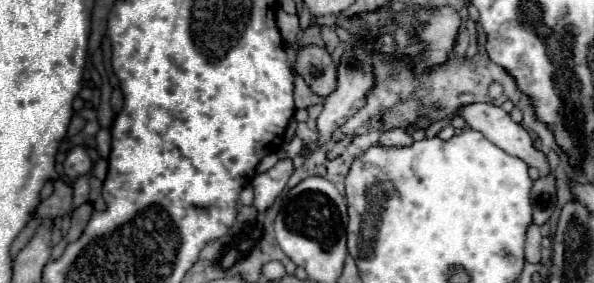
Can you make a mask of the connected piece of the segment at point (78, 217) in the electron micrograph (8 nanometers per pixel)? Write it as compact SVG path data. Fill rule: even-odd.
M82 204L80 208L74 210L74 214L72 214L72 224L70 224L70 230L68 230L68 234L66 234L66 242L74 242L74 240L82 234L82 230L84 230L84 226L88 224L90 216L92 216L92 206L90 206L90 204Z

